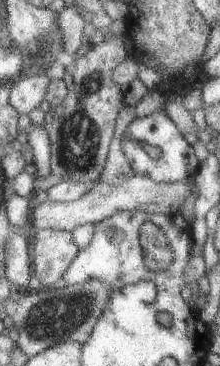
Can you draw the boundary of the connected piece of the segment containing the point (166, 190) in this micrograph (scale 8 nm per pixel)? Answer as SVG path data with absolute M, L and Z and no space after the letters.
M131 173L124 183L108 185L100 180L94 183L93 188L85 193L82 197L71 202L51 202L50 200L40 198L40 203L36 205L29 215L29 225L32 230L45 230L50 228L51 230L66 230L70 232L75 227L85 223L98 223L100 220L107 218L114 212L121 212L124 210L137 210L142 212L151 212L154 214L167 214L177 215L178 209L185 202L194 189L192 177L188 177L182 182L155 182L148 179L146 176L140 174Z

